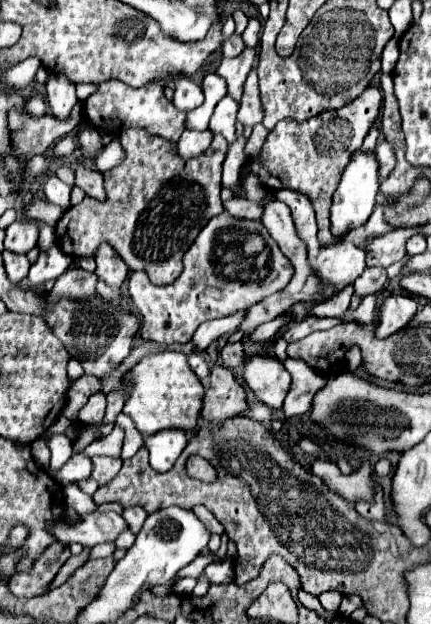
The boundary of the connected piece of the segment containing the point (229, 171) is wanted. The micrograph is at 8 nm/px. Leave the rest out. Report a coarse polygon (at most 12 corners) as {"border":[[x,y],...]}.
{"border":[[236,123],[237,141],[228,148],[222,184],[236,192],[244,158],[243,125]]}

